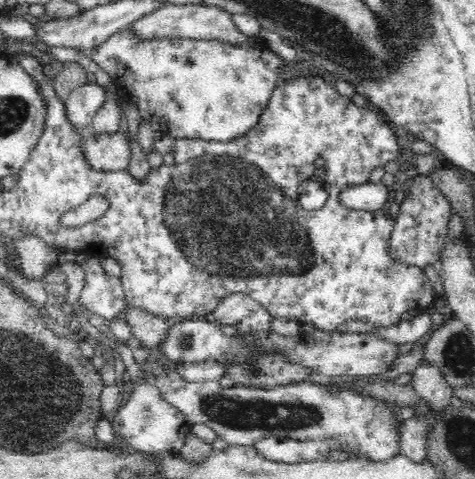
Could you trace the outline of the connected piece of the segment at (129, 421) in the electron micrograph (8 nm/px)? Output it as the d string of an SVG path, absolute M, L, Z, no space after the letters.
M146 379L132 392L124 406L112 414L112 428L115 434L121 434L136 451L143 453L165 453L178 451L185 446L187 432L191 425L185 414L169 404L155 385L149 385Z

